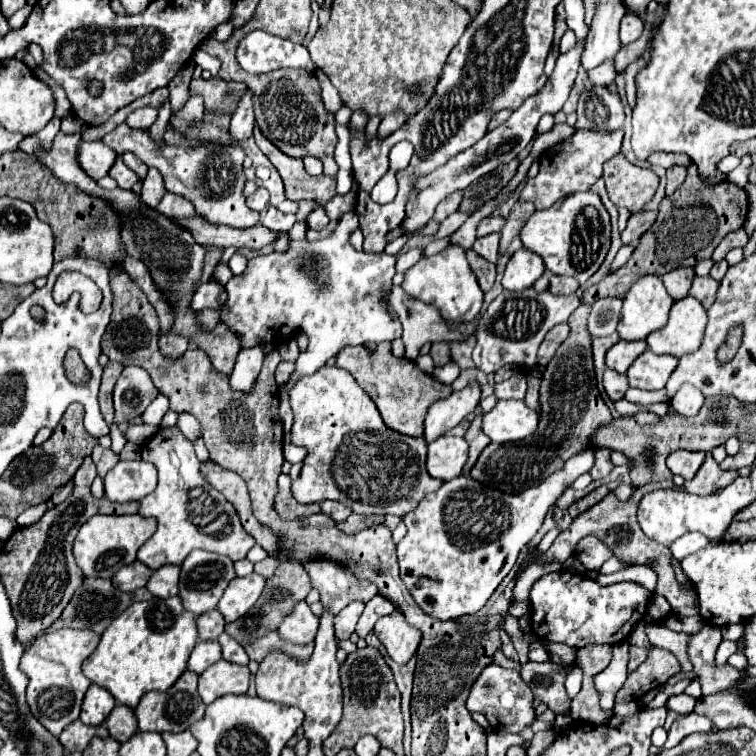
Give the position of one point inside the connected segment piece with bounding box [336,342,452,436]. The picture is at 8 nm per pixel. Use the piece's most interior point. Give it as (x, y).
(402, 393)

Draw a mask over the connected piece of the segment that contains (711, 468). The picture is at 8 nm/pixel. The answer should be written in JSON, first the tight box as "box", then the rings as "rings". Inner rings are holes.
{"box":[684,452,738,496],"rings":[[[708,452],[704,466],[700,466],[696,476],[684,484],[684,490],[692,492],[692,494],[708,496],[712,490],[724,488],[730,482],[734,482],[736,476],[738,476],[736,470],[720,470],[720,464],[712,458],[712,452]]]}

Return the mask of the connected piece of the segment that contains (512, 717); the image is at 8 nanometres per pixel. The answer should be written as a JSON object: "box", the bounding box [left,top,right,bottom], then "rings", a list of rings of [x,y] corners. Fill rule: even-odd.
{"box":[466,664,536,734],"rings":[[[488,664],[484,668],[484,672],[480,674],[478,682],[472,686],[466,706],[470,712],[482,712],[494,730],[518,734],[536,720],[532,702],[534,702],[532,690],[528,690],[526,682],[520,678],[518,670],[506,670],[498,664]]]}

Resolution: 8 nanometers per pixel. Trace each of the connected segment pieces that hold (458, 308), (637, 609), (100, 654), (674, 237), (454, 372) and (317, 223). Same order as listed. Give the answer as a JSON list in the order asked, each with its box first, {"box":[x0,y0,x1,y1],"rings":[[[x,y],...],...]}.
[{"box":[402,244,484,322],"rings":[[[450,244],[442,252],[434,256],[422,256],[412,268],[404,272],[402,288],[416,300],[432,304],[440,310],[440,316],[446,322],[472,322],[482,308],[484,292],[478,286],[474,272],[468,266],[464,248],[458,244]]]},{"box":[532,570,652,648],"rings":[[[568,570],[550,572],[538,578],[532,586],[532,630],[540,640],[562,642],[572,648],[588,644],[618,644],[626,640],[630,630],[646,616],[652,590],[636,582],[618,582],[602,586],[586,574],[572,574]]]},{"box":[84,596,196,708],"rings":[[[178,596],[148,602],[134,602],[120,614],[108,630],[104,630],[98,648],[84,660],[84,674],[92,684],[106,688],[120,704],[134,708],[142,694],[168,690],[186,670],[192,652],[192,628],[196,630],[194,614],[182,608]]]},{"box":[580,166,748,306],"rings":[[[690,166],[686,182],[672,196],[666,196],[660,202],[660,212],[658,212],[656,222],[638,240],[638,246],[632,258],[628,260],[628,264],[624,264],[618,272],[608,274],[602,282],[586,288],[580,302],[592,306],[596,300],[604,296],[622,298],[632,286],[632,282],[640,280],[642,276],[648,276],[648,274],[662,276],[682,266],[696,266],[696,262],[712,256],[714,248],[720,244],[720,240],[728,232],[742,228],[746,214],[748,214],[748,196],[744,188],[734,186],[730,182],[720,182],[716,186],[704,186],[696,178],[696,168]]]},{"box":[432,362,460,382],"rings":[[[448,362],[446,366],[434,368],[432,376],[434,376],[436,380],[440,380],[440,382],[454,382],[454,380],[456,380],[456,376],[458,376],[458,372],[460,372],[458,364],[456,364],[456,362]]]},{"box":[308,206,330,230],"rings":[[[318,206],[314,212],[308,214],[308,226],[310,226],[312,230],[322,230],[322,228],[328,226],[328,222],[330,222],[330,218],[328,218],[324,206]]]}]

